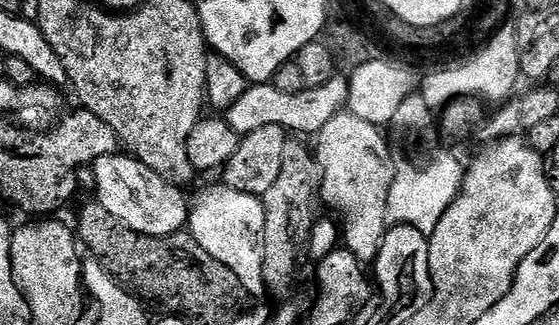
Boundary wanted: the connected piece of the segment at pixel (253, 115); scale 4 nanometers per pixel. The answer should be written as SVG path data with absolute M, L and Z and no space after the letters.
M341 75L330 77L326 83L315 89L304 88L296 94L284 94L278 91L272 83L254 83L247 88L244 95L240 95L240 99L236 99L236 103L232 103L230 109L225 110L224 119L239 135L260 131L260 127L272 127L273 125L294 135L306 135L302 133L316 135L333 117L347 108L349 99L350 83L345 76L341 77Z

